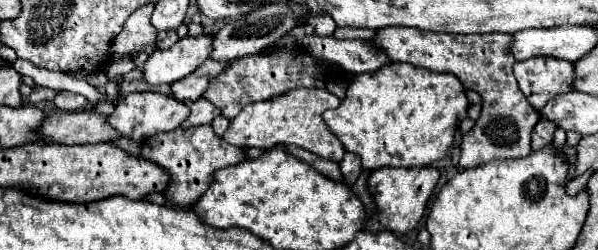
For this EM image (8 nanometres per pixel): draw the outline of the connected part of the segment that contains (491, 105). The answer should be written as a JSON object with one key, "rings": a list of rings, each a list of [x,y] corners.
{"rings":[[[385,27],[379,29],[373,37],[373,45],[389,57],[391,63],[413,63],[417,67],[425,67],[439,73],[455,73],[459,81],[465,85],[465,89],[475,89],[483,97],[483,109],[481,117],[477,119],[475,127],[463,135],[461,141],[461,169],[471,169],[483,163],[489,163],[493,159],[519,159],[531,153],[531,131],[535,123],[541,119],[541,113],[533,107],[529,107],[529,101],[525,95],[521,95],[521,89],[517,85],[517,79],[513,75],[513,53],[511,53],[513,35],[445,35],[445,33],[431,33],[421,29],[407,29],[407,27]]]}

